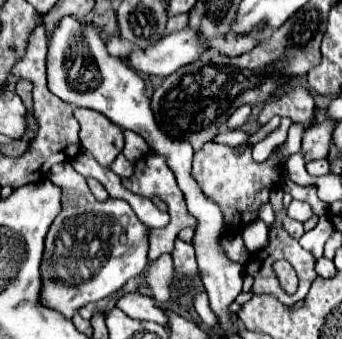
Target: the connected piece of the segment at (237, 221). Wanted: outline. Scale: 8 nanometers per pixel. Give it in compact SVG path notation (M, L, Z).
M206 142L204 148L194 154L194 178L198 178L204 194L222 208L226 218L226 230L230 234L242 232L242 228L258 216L260 206L268 202L270 190L282 182L282 172L274 168L278 162L278 152L274 152L272 158L262 164L252 162L250 152L252 148L238 154L232 146Z

